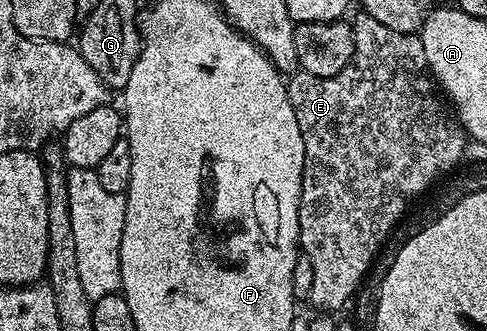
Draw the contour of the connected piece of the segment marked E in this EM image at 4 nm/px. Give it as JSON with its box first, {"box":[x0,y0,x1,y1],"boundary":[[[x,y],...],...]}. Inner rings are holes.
{"box":[287,16,466,314],"boundary":[[[357,16],[352,24],[354,54],[343,70],[334,74],[336,80],[332,77],[308,80],[308,72],[297,70],[287,81],[290,102],[294,108],[300,108],[298,124],[304,124],[302,136],[308,136],[308,148],[304,152],[320,156],[320,160],[336,172],[336,176],[302,174],[298,206],[299,251],[310,258],[313,267],[310,300],[328,314],[336,314],[359,292],[371,273],[373,260],[397,226],[399,216],[407,210],[408,203],[422,195],[436,176],[450,171],[466,156],[466,133],[434,87],[420,39],[390,30],[390,26],[382,26],[378,18]],[[348,172],[364,172],[364,176],[348,176]]]}

